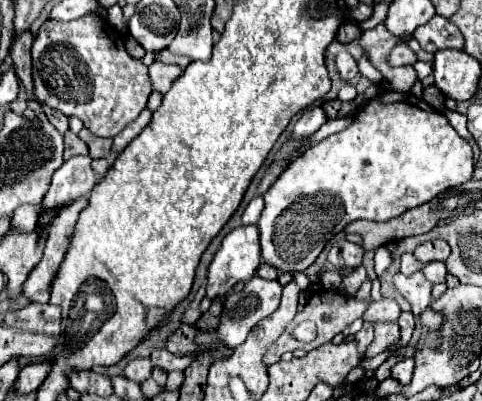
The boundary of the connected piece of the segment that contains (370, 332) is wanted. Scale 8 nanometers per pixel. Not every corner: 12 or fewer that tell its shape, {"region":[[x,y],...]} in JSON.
{"region":[[364,321],[354,337],[358,351],[364,355],[368,343],[374,339],[374,323]]}

